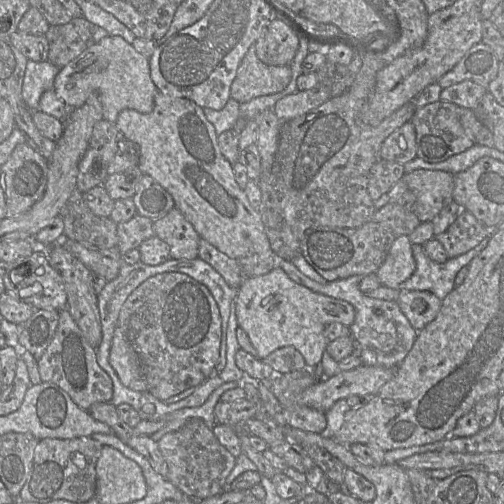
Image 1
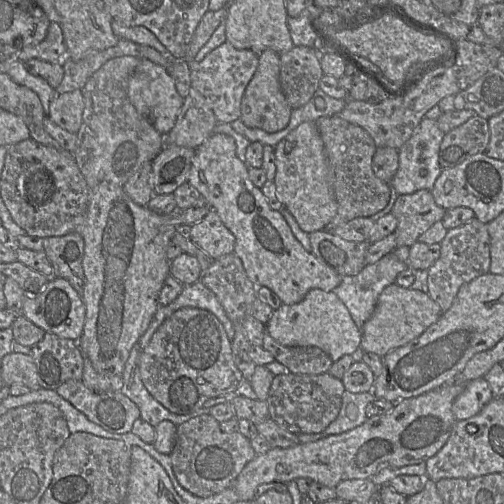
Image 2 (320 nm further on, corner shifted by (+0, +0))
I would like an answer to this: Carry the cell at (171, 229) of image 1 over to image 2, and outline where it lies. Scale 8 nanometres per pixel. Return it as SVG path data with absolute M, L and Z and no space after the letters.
M211 209L200 222L183 230L193 243L213 259L234 252L235 237L215 210Z

